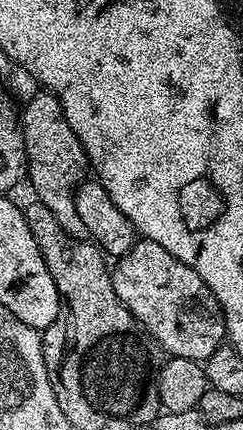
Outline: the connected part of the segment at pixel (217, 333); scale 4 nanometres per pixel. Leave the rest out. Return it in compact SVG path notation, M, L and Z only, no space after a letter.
M139 238L131 251L115 263L118 264L113 264L110 280L112 289L116 289L116 297L120 297L128 313L132 313L135 321L142 326L143 332L152 336L167 356L205 361L212 357L212 353L216 353L218 347L223 346L227 338L226 322L216 297L210 292L208 285L204 285L202 278L191 267L184 265L184 261L172 257L172 253L164 249L164 245L156 245L156 241L151 239Z

